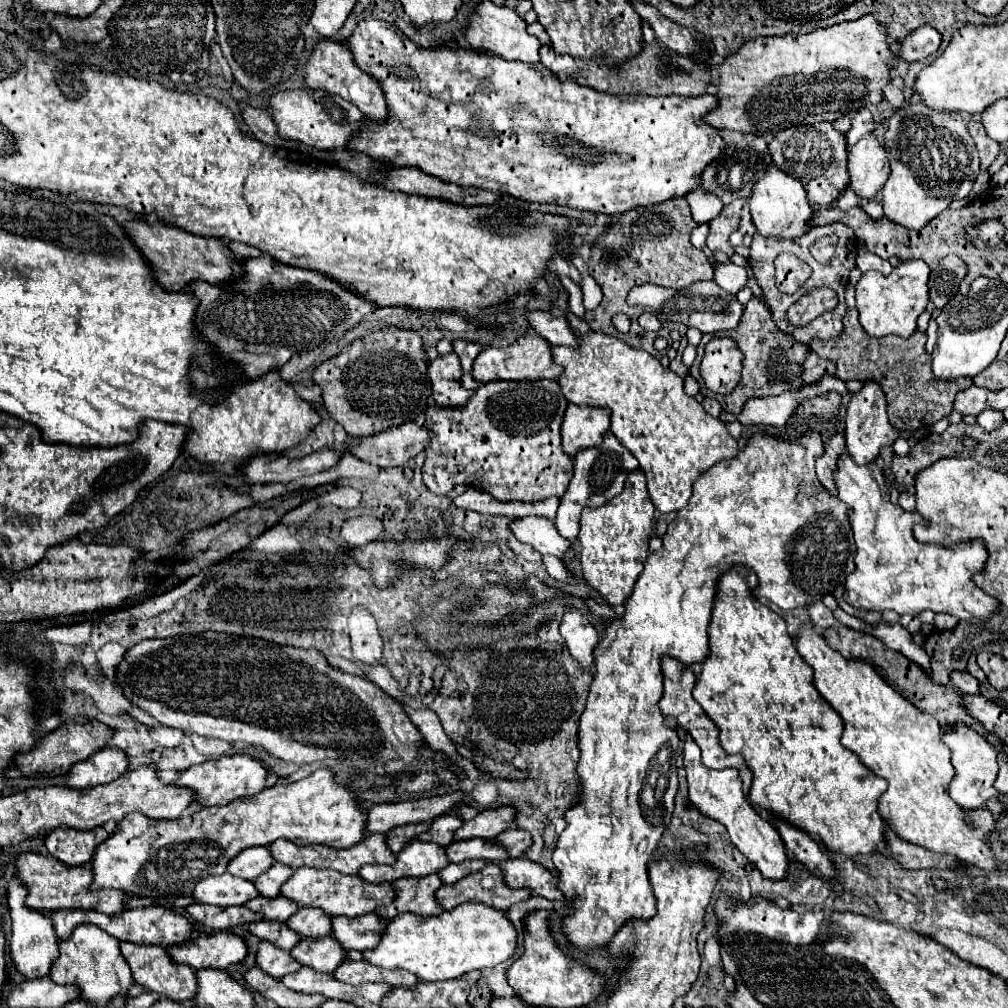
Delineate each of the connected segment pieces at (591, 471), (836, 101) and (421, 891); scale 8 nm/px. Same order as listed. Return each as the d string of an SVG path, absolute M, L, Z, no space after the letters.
M607 433L603 443L593 449L579 451L575 455L575 473L567 487L567 493L561 497L561 505L555 517L555 527L561 537L565 537L571 545L577 543L579 535L579 515L583 507L601 507L609 503L613 497L617 497L623 491L623 483L631 471L639 467L639 461L617 441L613 433Z
M871 15L857 21L843 21L831 27L817 27L809 33L787 33L781 37L755 37L747 41L735 55L723 59L721 65L711 63L711 85L717 87L717 109L709 111L703 119L715 129L735 129L753 135L777 135L787 127L813 125L821 121L835 121L841 115L853 117L861 107L881 103L883 87L889 83L889 59L895 55L889 51L885 27L881 27Z
M433 875L417 879L397 879L391 883L395 889L395 899L391 905L383 907L383 915L393 919L399 913L417 913L417 915L441 915L443 909L435 899L437 889L443 885L441 879Z

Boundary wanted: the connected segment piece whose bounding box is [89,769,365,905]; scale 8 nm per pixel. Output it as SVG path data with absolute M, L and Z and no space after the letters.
M317 769L315 773L311 773L309 777L305 777L305 779L301 779L301 781L285 783L285 785L273 785L273 787L269 787L269 789L263 789L259 795L235 799L235 801L231 801L231 803L225 805L225 807L201 809L201 811L197 811L197 813L193 813L193 815L189 815L189 817L181 817L181 819L173 819L173 821L151 821L151 819L145 819L143 815L127 815L127 817L117 825L117 831L115 831L109 839L105 839L105 843L97 845L97 849L95 849L95 853L93 853L93 859L91 859L91 863L93 863L93 883L91 883L89 889L119 889L119 891L123 891L123 893L127 893L127 895L133 895L133 897L153 899L153 905L155 905L155 903L159 903L159 899L163 899L163 897L173 897L173 895L175 895L175 897L189 897L191 891L193 891L193 887L195 887L195 883L197 883L199 879L205 879L207 875L221 875L221 873L225 873L229 861L231 861L239 851L243 851L243 849L247 849L247 847L269 845L269 843L273 843L273 841L277 841L277 839L289 839L289 841L293 841L293 843L297 843L297 845L315 845L315 843L321 843L321 845L323 845L323 843L325 843L327 847L333 847L333 849L345 849L345 847L357 845L357 843L365 837L365 813L357 809L357 799L355 799L355 797L357 797L357 795L355 795L351 789L347 789L345 785L339 785L339 783L333 781L333 775L331 775L329 769Z

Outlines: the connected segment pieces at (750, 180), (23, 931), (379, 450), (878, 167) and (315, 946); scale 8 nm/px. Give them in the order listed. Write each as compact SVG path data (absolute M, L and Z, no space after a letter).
M757 137L745 149L729 145L729 147L725 147L725 151L715 161L711 161L705 167L705 171L701 173L699 187L703 191L715 193L723 201L723 205L729 205L735 199L749 199L749 195L753 191L753 183L757 183L757 179L761 179L761 175L765 175L765 167L769 167L769 165L773 165L773 161L771 161L765 139Z
M15 879L9 883L9 909L11 909L11 921L13 921L13 935L11 935L11 959L17 967L17 971L27 979L39 979L49 975L53 961L59 959L59 939L53 931L53 923L49 917L45 917L39 911L33 911L25 907L25 887L17 883Z
M415 423L391 427L389 431L349 441L349 453L379 467L405 465L429 445L429 431Z
M873 133L861 137L849 147L849 175L851 189L865 199L875 197L887 181L889 159Z
M331 935L319 939L301 939L289 953L301 965L321 973L333 973L347 959L345 949L339 947Z

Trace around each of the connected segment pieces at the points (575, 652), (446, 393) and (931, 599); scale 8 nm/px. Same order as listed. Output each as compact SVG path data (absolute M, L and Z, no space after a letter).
M577 609L565 611L563 621L561 621L561 635L563 635L571 655L583 667L593 665L593 649L599 641L599 635L593 629L593 625L589 625L589 619L583 617L581 611L577 611Z
M455 353L439 355L429 361L427 375L433 389L433 399L439 407L461 407L469 401L469 395L473 395L473 391L461 387L463 369Z
M841 453L835 483L839 499L849 507L849 521L857 545L857 567L847 575L843 593L843 599L851 607L875 613L893 609L901 615L919 615L929 609L933 613L949 613L957 619L987 619L999 609L997 599L983 593L971 581L973 573L981 571L989 557L981 541L957 543L953 547L915 543L913 525L923 523L923 519L919 513L903 511L889 499L883 471L875 463L857 465L849 453Z

